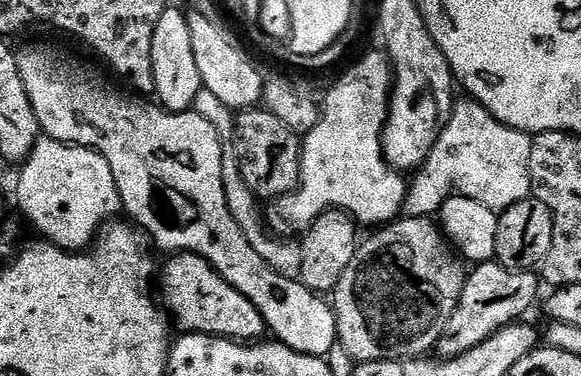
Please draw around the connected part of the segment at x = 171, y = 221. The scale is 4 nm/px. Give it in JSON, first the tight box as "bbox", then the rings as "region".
{"bbox":[16,43,338,356],"region":[[[30,43],[27,47],[19,46],[16,54],[20,81],[24,81],[24,89],[28,89],[28,101],[32,101],[41,134],[47,139],[72,143],[76,147],[87,147],[100,153],[112,169],[116,189],[122,198],[122,211],[130,214],[129,218],[154,238],[156,246],[163,247],[166,253],[204,257],[204,261],[208,261],[212,269],[216,269],[216,273],[220,273],[220,277],[232,285],[232,289],[240,289],[240,293],[244,293],[252,305],[256,305],[264,317],[269,334],[277,342],[296,349],[296,353],[329,356],[330,350],[338,343],[338,326],[333,306],[327,300],[325,303],[322,300],[325,298],[319,292],[309,291],[297,278],[276,273],[264,261],[264,257],[260,257],[260,253],[248,245],[244,229],[236,225],[236,217],[232,217],[228,209],[222,172],[224,140],[220,133],[216,133],[212,121],[204,121],[204,117],[197,115],[193,109],[167,111],[149,98],[106,87],[105,77],[92,64],[58,47],[49,47],[46,43]]]}

